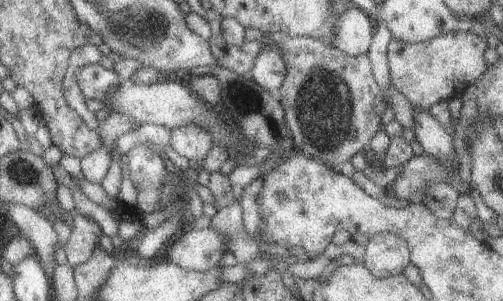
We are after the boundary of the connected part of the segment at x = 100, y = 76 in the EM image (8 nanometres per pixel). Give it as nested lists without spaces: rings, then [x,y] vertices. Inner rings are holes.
[[[99,63],[85,65],[75,71],[75,82],[84,98],[93,98],[104,102],[105,93],[118,82],[113,69],[99,66]]]

